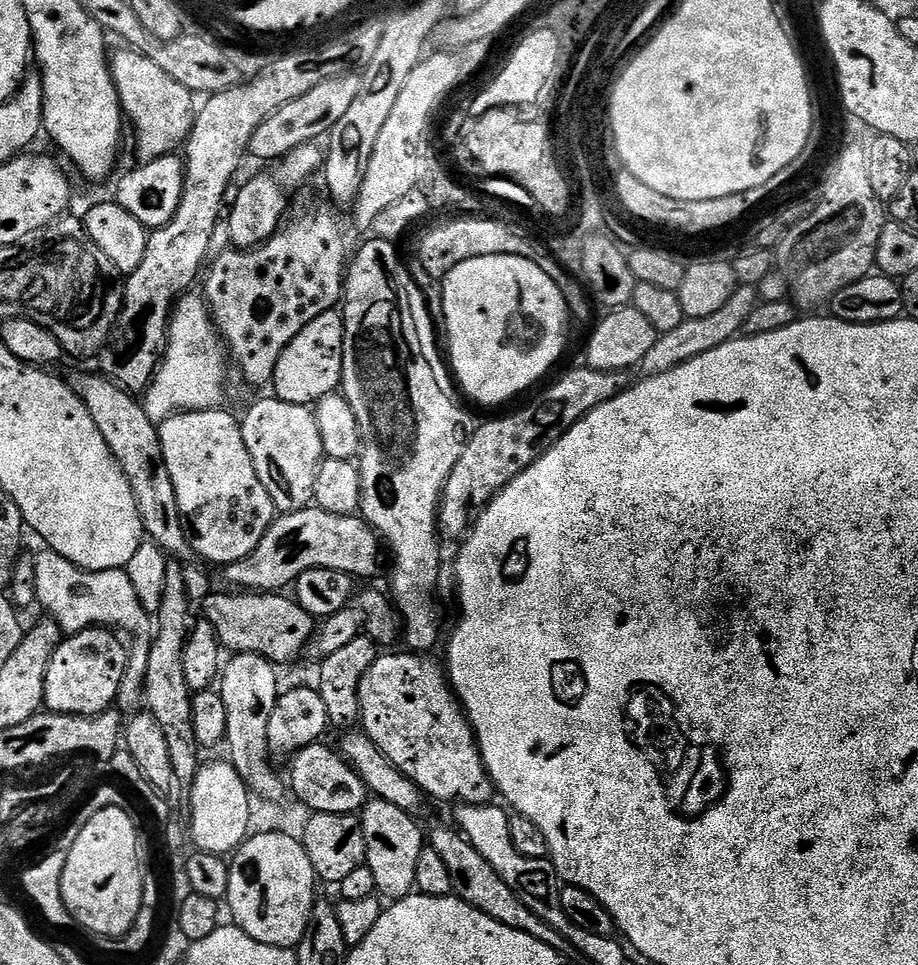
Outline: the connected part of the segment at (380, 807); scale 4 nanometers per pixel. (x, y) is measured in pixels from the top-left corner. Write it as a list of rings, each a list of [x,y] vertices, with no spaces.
[[[372,798],[364,805],[359,818],[362,838],[366,838],[364,863],[374,874],[377,893],[381,897],[389,896],[387,899],[392,902],[413,895],[418,854],[422,854],[426,846],[426,832],[416,825],[417,817],[406,810],[398,810],[391,802]]]

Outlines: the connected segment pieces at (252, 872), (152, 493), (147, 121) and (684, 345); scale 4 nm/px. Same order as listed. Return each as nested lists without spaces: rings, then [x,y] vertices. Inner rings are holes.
[[[259,833],[249,836],[231,857],[230,886],[226,908],[232,911],[235,927],[250,938],[266,942],[266,946],[295,949],[306,922],[310,922],[312,907],[318,903],[318,881],[314,866],[306,854],[303,843],[296,836],[285,833]]]
[[[103,374],[95,375],[73,379],[72,389],[90,410],[94,426],[102,430],[106,446],[110,446],[110,450],[116,455],[116,461],[126,474],[126,482],[130,482],[130,490],[134,490],[134,502],[142,518],[145,537],[173,561],[191,561],[194,553],[188,544],[184,527],[180,524],[178,498],[174,498],[174,482],[170,482],[170,470],[166,470],[159,427],[152,424],[150,418],[146,418],[143,403],[133,393]]]
[[[135,50],[111,53],[110,65],[114,86],[120,95],[120,105],[127,123],[136,131],[136,160],[141,164],[154,162],[163,156],[173,155],[183,149],[198,111],[194,93],[182,82],[174,82],[162,66],[150,62]]]
[[[752,286],[737,287],[736,293],[730,298],[730,302],[724,303],[714,314],[706,318],[685,318],[678,330],[661,332],[656,337],[654,346],[650,346],[642,365],[645,377],[666,374],[726,342],[737,339],[744,332],[746,318],[756,309],[758,303],[758,292]]]

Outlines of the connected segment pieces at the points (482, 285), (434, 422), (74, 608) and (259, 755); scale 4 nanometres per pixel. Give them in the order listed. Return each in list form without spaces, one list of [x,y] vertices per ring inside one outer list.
[[[517,256],[470,258],[466,262],[462,262],[458,266],[448,269],[448,275],[444,277],[442,287],[444,287],[444,293],[442,293],[442,299],[444,301],[442,327],[448,331],[448,356],[452,359],[452,372],[456,375],[456,380],[460,383],[461,390],[474,403],[504,404],[507,400],[512,400],[515,396],[522,395],[527,388],[534,387],[559,362],[560,355],[564,352],[564,343],[568,340],[568,324],[570,325],[566,298],[562,298],[562,290],[558,290],[554,278],[548,277],[540,267],[534,266],[534,262],[530,262],[526,258],[518,258]]]
[[[369,237],[356,252],[353,253],[349,265],[345,271],[344,295],[342,297],[342,315],[344,318],[344,355],[348,361],[344,369],[344,382],[342,385],[343,395],[348,397],[350,410],[354,410],[354,418],[360,427],[360,450],[358,453],[358,467],[361,482],[361,502],[359,515],[370,527],[376,531],[376,535],[392,551],[392,592],[390,599],[396,605],[396,610],[400,614],[402,621],[402,640],[413,653],[428,654],[435,646],[436,639],[440,636],[440,626],[436,622],[436,616],[432,613],[432,595],[436,592],[436,583],[440,580],[440,543],[441,537],[438,535],[438,517],[440,515],[440,498],[446,482],[450,478],[450,470],[462,458],[462,450],[466,443],[466,431],[464,432],[464,412],[440,389],[440,384],[436,381],[436,372],[428,365],[428,360],[424,357],[424,344],[420,341],[420,332],[416,329],[418,318],[409,312],[362,312],[364,306],[370,304],[370,298],[376,296],[376,282],[380,280],[380,260],[397,262],[400,259],[397,245],[386,239]]]
[[[43,550],[44,552],[35,553],[34,559],[36,561],[36,565],[34,566],[34,578],[36,579],[36,604],[39,607],[44,607],[47,615],[50,617],[52,621],[59,626],[61,633],[64,634],[75,634],[77,632],[81,632],[82,630],[86,630],[87,628],[107,628],[109,630],[115,630],[117,633],[125,634],[124,632],[129,632],[130,635],[136,636],[132,640],[130,640],[130,651],[128,653],[128,669],[126,670],[126,674],[124,675],[124,681],[120,684],[120,695],[118,697],[118,704],[121,709],[126,710],[126,708],[135,709],[137,705],[140,704],[142,700],[142,687],[144,685],[144,675],[146,674],[147,668],[147,658],[148,658],[148,649],[149,649],[149,637],[140,636],[144,631],[148,628],[148,618],[150,618],[150,612],[143,608],[142,602],[138,600],[138,593],[134,590],[134,585],[130,582],[130,574],[128,574],[125,569],[115,568],[114,570],[102,570],[101,572],[91,572],[90,570],[86,570],[85,568],[79,568],[78,566],[74,566],[74,562],[70,562],[66,558],[62,558],[62,554],[58,554],[57,552],[51,550]]]
[[[253,652],[237,653],[230,659],[229,663],[225,663],[218,682],[218,691],[226,705],[227,734],[224,744],[228,748],[229,763],[238,770],[239,777],[246,782],[253,795],[261,798],[263,803],[279,805],[285,801],[285,796],[287,799],[288,784],[270,766],[272,753],[266,735],[270,714],[277,705],[280,693],[277,669],[264,656]]]

